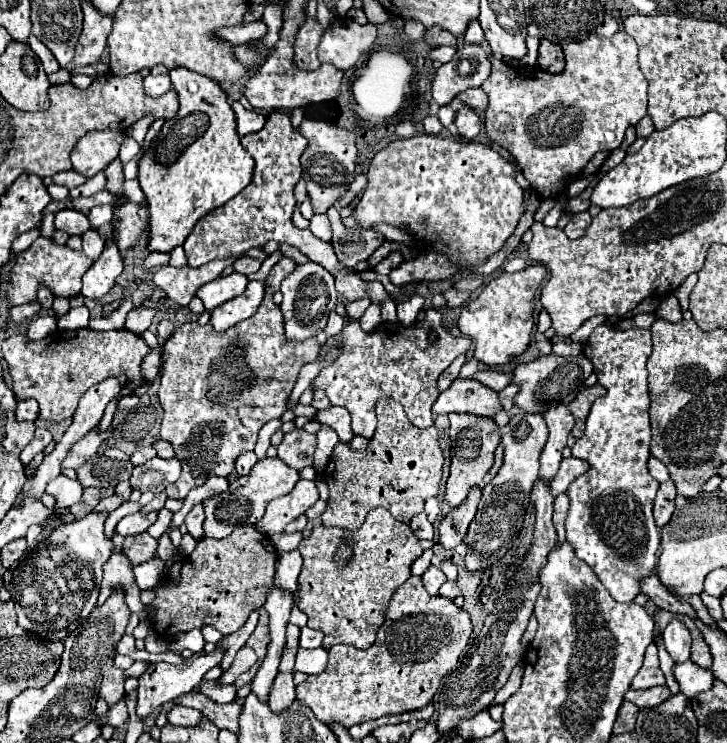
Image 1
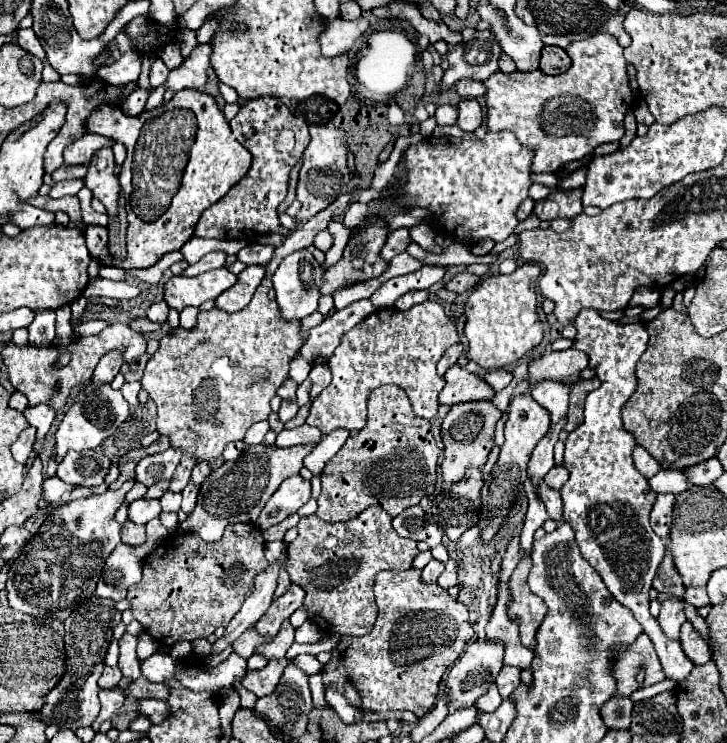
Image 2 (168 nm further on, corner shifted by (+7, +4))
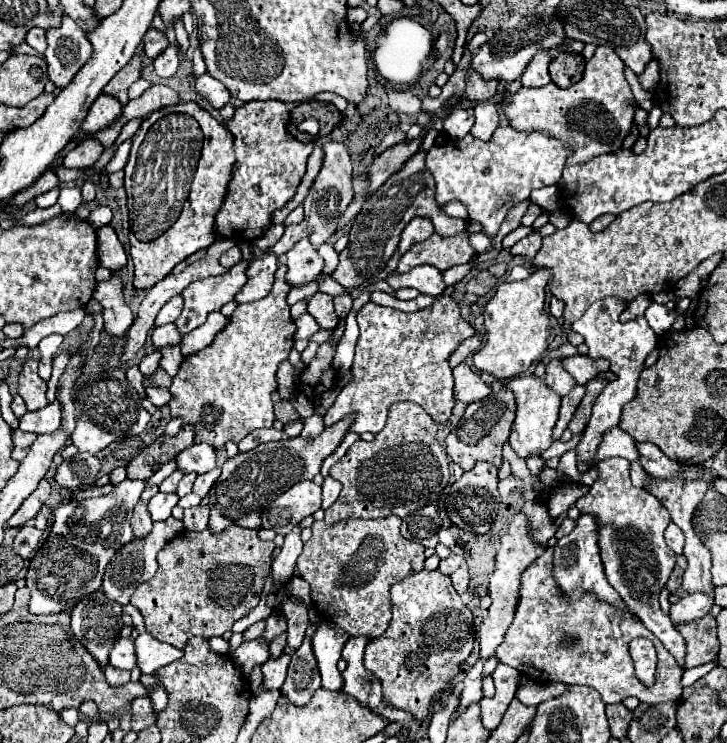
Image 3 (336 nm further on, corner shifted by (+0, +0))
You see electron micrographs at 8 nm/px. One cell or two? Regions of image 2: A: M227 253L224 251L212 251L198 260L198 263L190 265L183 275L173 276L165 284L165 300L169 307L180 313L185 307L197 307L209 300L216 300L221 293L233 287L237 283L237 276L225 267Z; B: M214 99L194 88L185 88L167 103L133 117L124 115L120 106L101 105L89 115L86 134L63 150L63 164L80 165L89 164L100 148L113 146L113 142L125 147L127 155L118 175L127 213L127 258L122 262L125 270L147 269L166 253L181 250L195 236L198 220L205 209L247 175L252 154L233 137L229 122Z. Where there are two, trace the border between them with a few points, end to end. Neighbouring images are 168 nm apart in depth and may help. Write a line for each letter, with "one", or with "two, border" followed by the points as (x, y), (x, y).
A: two, border (224, 267), (213, 268), (194, 276), (183, 275)
B: two, border (86, 133), (102, 134), (113, 141)

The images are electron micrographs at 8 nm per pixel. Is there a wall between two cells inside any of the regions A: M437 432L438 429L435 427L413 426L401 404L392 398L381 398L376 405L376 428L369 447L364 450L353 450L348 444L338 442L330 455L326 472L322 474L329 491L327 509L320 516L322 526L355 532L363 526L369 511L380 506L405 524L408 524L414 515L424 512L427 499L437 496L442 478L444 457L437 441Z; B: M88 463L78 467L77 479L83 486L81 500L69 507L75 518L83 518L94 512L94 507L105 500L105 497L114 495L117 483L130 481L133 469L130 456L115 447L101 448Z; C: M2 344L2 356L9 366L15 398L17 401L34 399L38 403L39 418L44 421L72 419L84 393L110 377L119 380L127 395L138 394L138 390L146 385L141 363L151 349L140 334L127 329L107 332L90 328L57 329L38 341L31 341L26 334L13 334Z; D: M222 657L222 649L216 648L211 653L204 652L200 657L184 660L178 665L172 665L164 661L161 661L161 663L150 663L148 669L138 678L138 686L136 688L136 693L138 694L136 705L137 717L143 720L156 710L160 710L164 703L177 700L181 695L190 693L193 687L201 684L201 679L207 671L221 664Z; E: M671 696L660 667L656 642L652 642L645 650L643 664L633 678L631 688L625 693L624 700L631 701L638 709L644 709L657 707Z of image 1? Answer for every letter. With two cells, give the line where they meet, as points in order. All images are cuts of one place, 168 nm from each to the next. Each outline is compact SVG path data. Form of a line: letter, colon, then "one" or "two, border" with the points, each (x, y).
A: one
B: two, border (84, 488), (108, 485), (113, 488)
C: one
D: one
E: two, border (665, 685), (653, 685), (640, 689), (631, 688)

